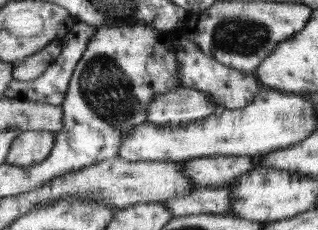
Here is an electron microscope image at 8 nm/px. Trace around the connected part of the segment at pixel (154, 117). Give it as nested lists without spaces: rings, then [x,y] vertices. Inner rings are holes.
[[[178,87],[172,91],[160,93],[149,104],[147,122],[169,125],[190,124],[204,120],[207,116],[221,112],[212,96],[196,89]]]

